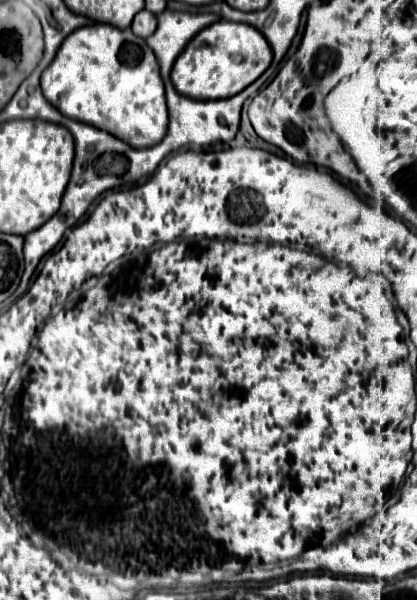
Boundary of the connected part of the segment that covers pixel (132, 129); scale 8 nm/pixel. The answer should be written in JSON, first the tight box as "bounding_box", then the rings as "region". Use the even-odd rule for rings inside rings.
{"bounding_box":[40,24,168,148],"region":[[[106,24],[78,28],[62,42],[56,58],[42,72],[40,86],[44,98],[52,106],[56,106],[64,116],[100,128],[102,132],[110,132],[112,136],[124,140],[132,148],[154,146],[164,138],[168,126],[168,108],[164,104],[164,84],[160,80],[156,56],[142,38],[132,34],[130,28],[118,30]]]}

